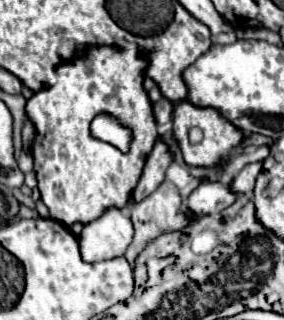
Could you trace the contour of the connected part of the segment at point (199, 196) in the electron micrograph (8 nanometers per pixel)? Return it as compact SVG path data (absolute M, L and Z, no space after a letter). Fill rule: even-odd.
M216 181L216 183L202 183L192 195L188 197L188 207L196 215L218 215L226 207L230 207L236 201L236 193L230 185Z

